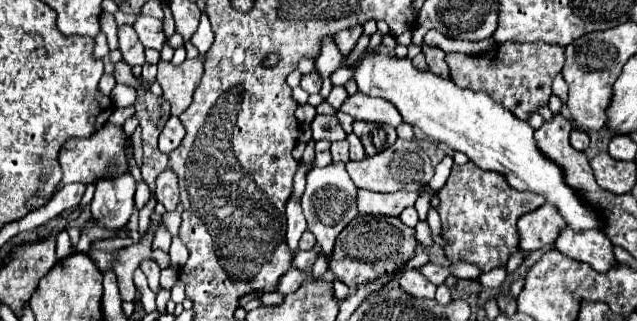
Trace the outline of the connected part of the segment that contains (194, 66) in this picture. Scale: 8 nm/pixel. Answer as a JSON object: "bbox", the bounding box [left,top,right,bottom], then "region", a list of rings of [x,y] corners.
{"bbox":[157,59,203,115],"region":[[[185,59],[179,67],[167,61],[157,63],[157,83],[171,105],[171,115],[181,115],[191,105],[201,77],[203,63],[199,59]]]}

